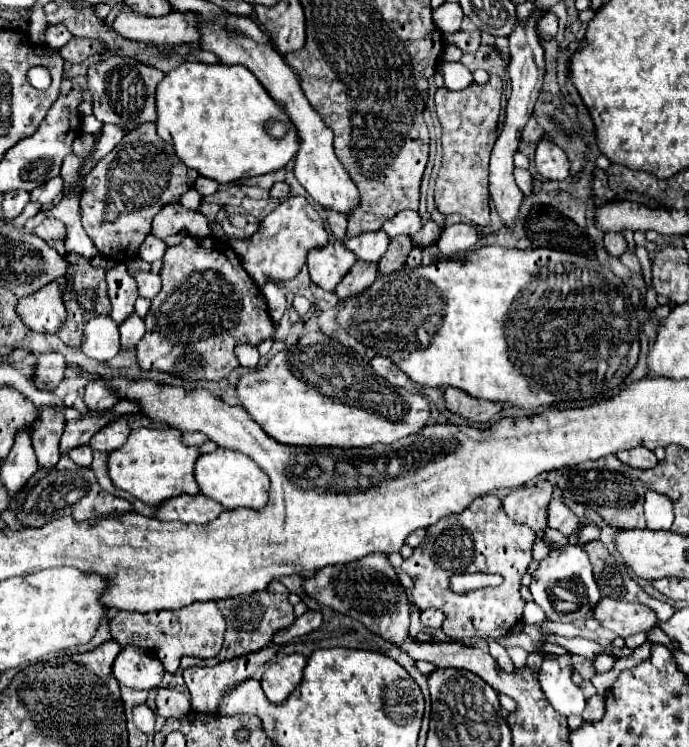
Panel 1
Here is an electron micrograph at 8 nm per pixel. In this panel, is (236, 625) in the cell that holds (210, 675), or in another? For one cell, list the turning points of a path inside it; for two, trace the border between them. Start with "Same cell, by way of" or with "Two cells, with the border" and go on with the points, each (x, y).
Two cells, with the border (209, 663), (217, 665), (223, 660), (247, 657), (247, 654), (258, 653), (259, 650), (266, 649), (272, 643)

